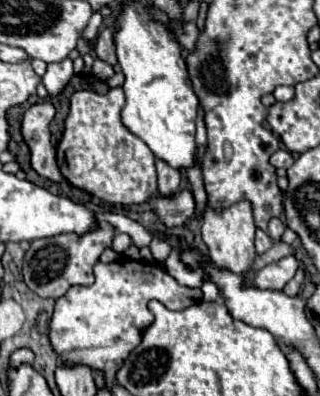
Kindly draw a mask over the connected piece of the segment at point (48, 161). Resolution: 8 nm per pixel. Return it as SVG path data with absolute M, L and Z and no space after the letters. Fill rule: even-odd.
M38 102L30 106L22 116L22 138L30 148L32 168L48 180L60 182L62 174L56 164L56 150L50 140L48 124L54 118L54 106L50 102Z

